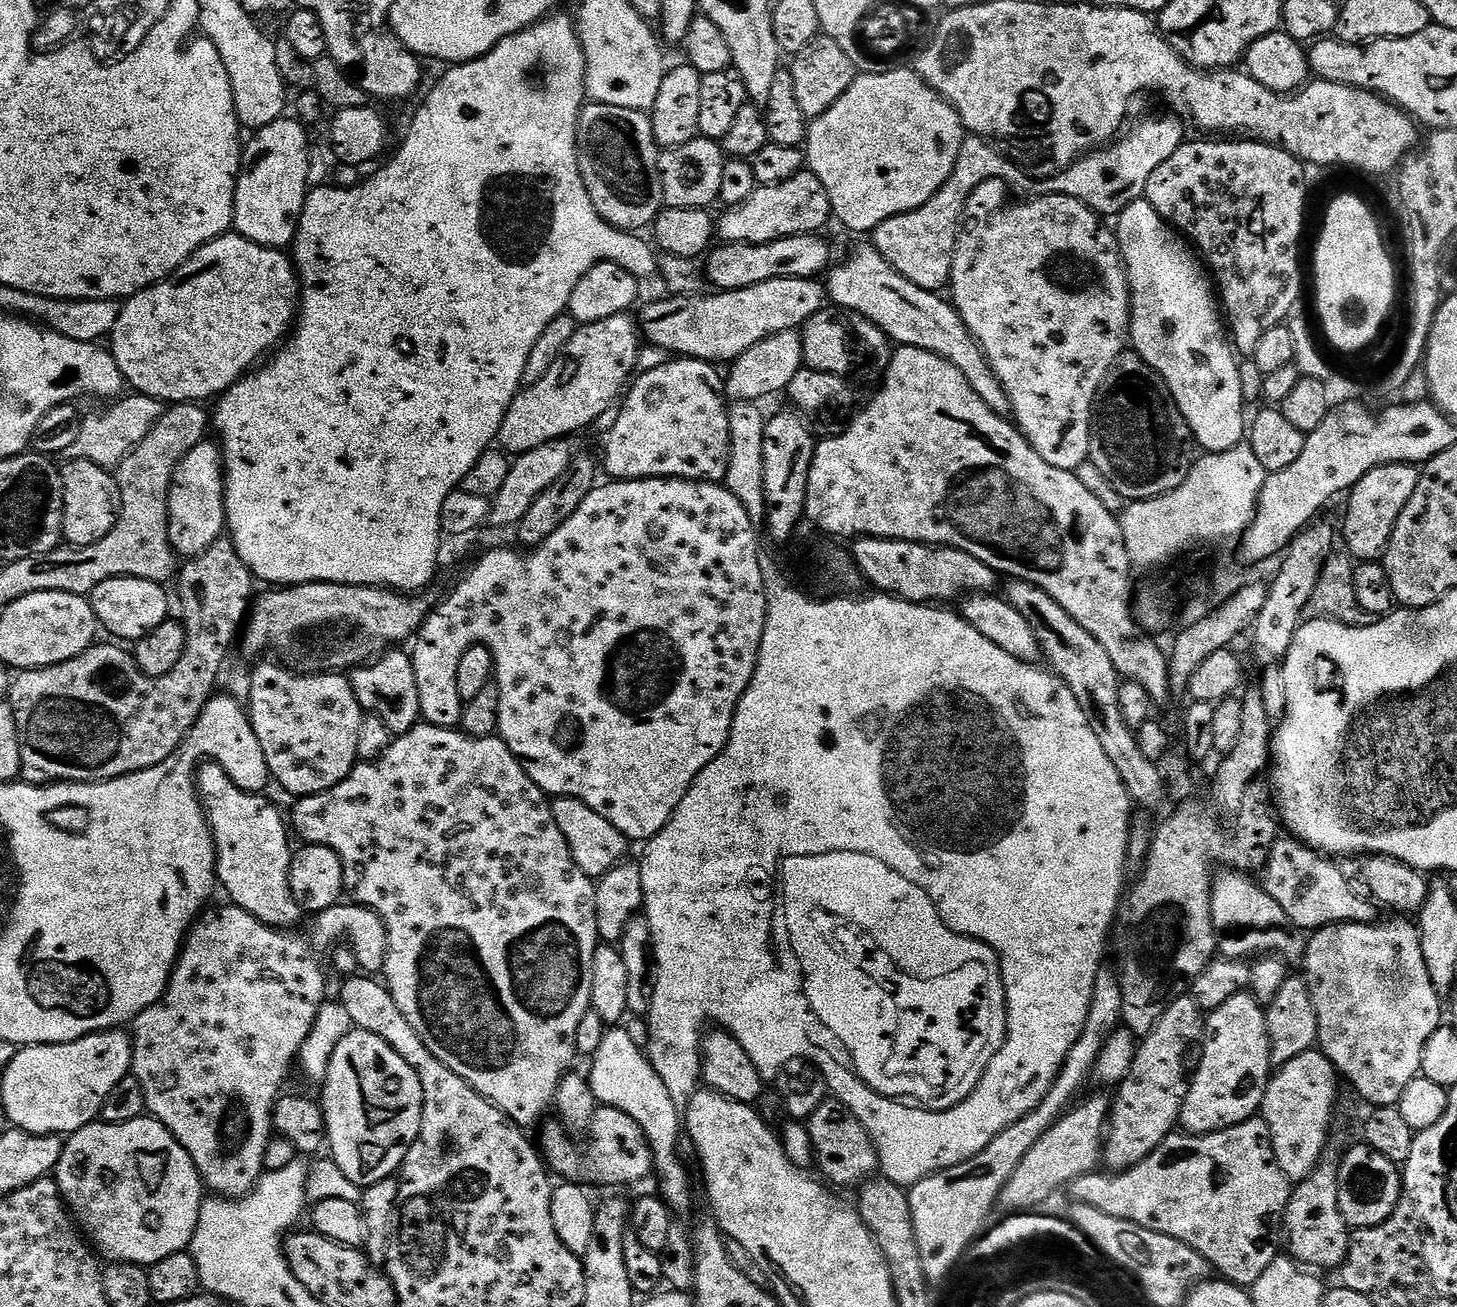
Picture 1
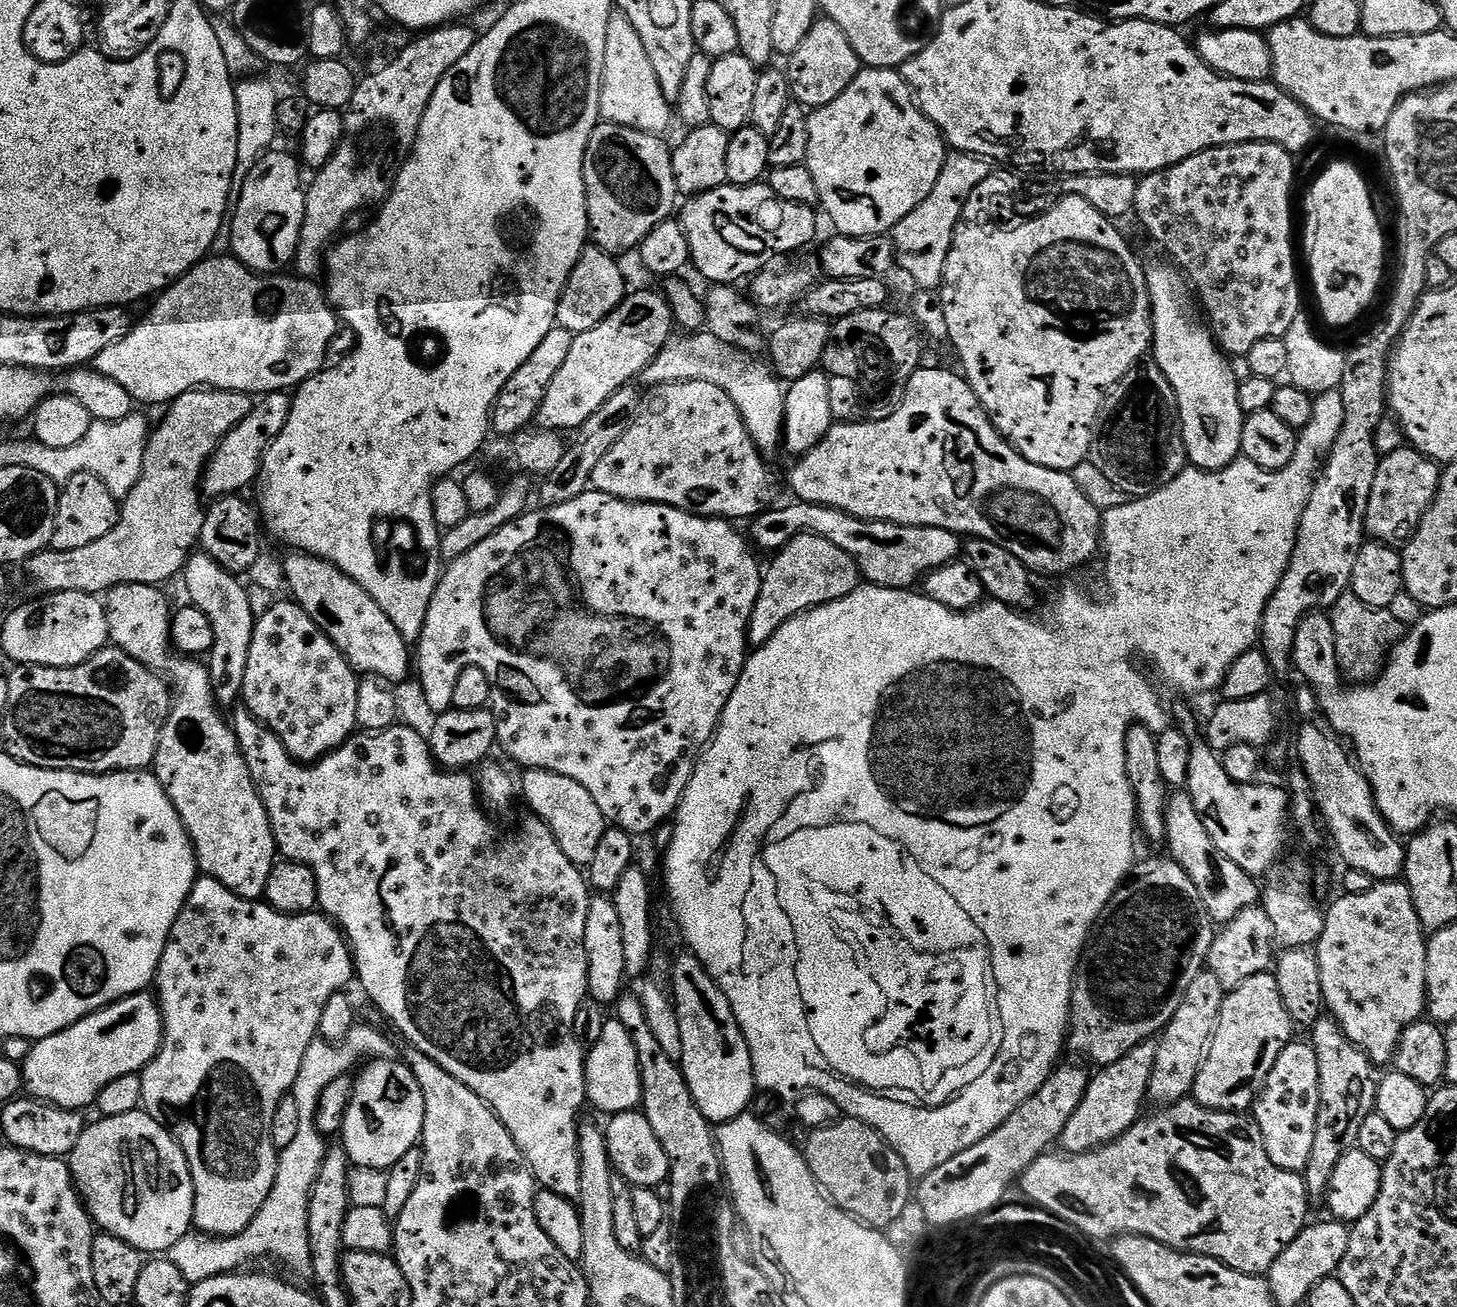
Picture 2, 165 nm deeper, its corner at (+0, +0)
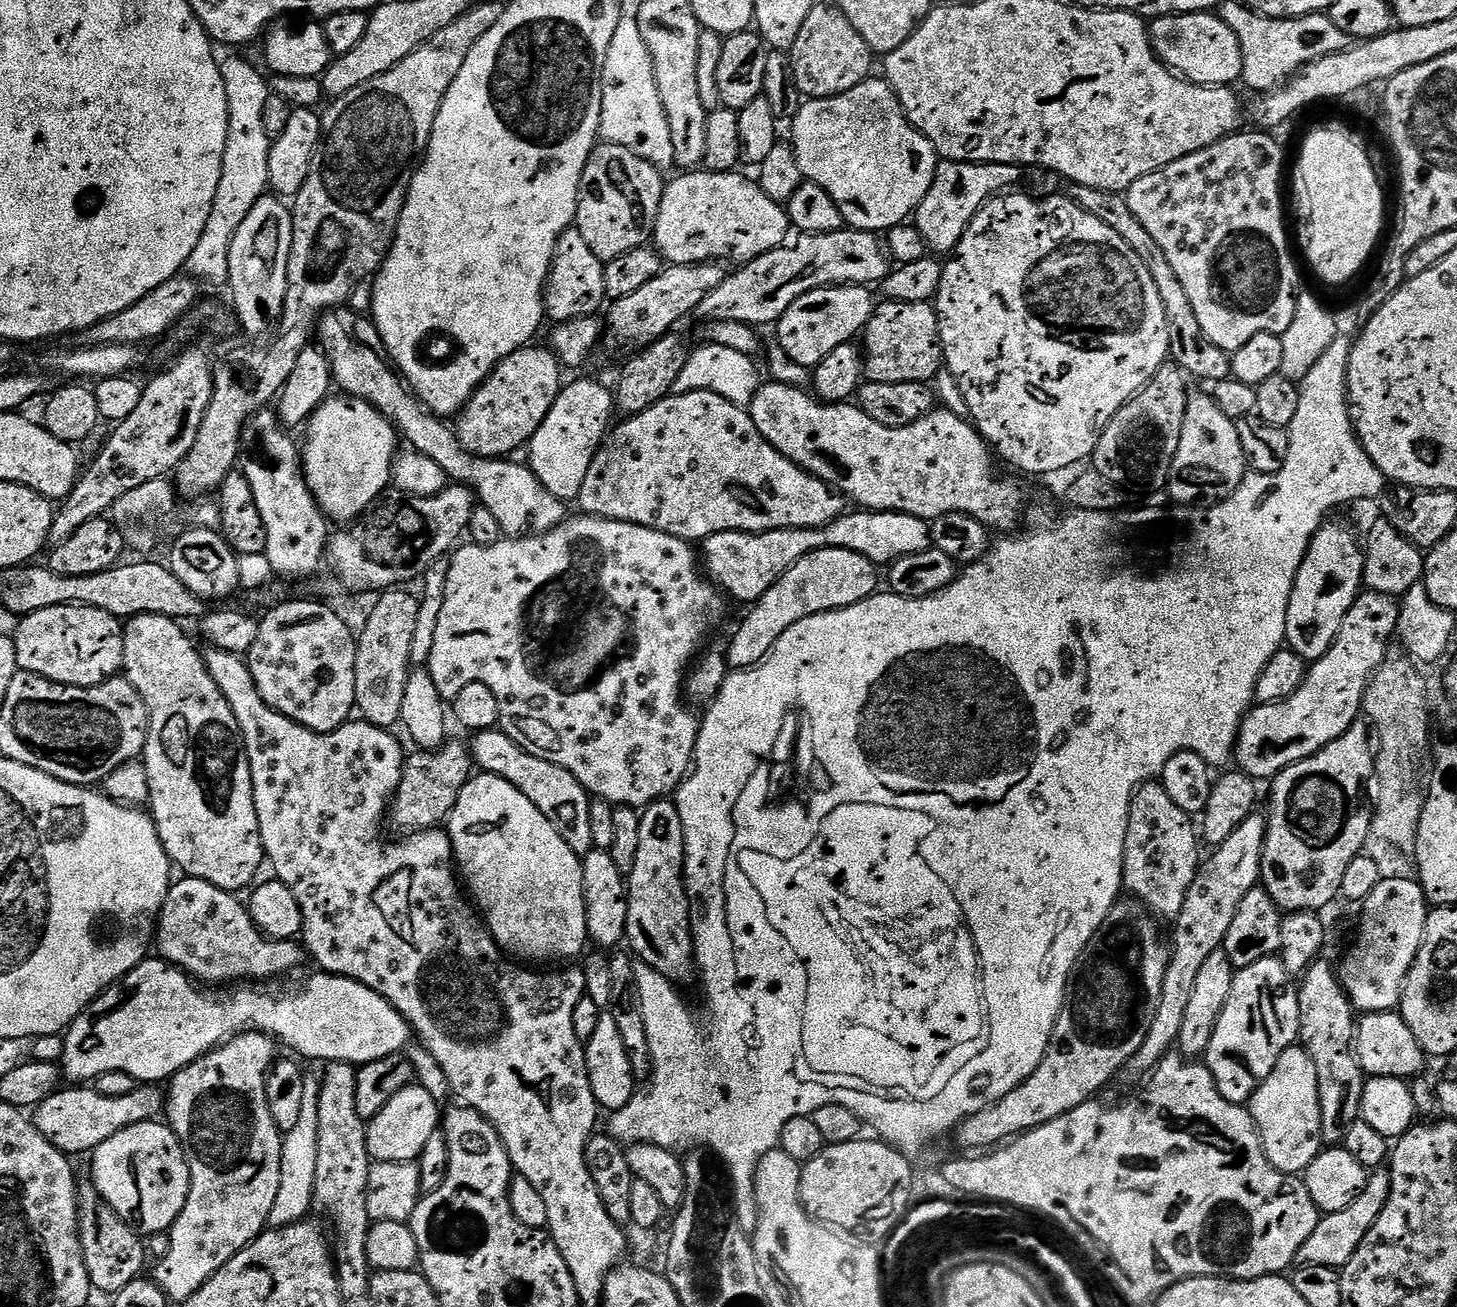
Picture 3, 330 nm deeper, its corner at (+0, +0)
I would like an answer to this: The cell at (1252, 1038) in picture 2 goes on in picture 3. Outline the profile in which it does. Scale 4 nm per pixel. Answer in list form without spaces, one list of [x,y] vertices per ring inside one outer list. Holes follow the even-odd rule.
[[[1267,956],[1252,966],[1237,971],[1234,986],[1230,986],[1230,998],[1226,998],[1226,1006],[1222,1006],[1222,1014],[1218,1018],[1218,1026],[1214,1026],[1214,1038],[1210,1038],[1210,1046],[1206,1053],[1206,1063],[1222,1098],[1235,1104],[1247,1105],[1258,1086],[1274,1070],[1274,1062],[1297,1043],[1300,1034],[1298,1018],[1298,988],[1293,977],[1288,975],[1286,966],[1276,956]]]

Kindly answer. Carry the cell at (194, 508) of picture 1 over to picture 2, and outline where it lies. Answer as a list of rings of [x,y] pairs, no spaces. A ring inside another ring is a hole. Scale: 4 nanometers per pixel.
[[[269,392],[253,407],[248,417],[222,440],[218,450],[208,459],[208,465],[204,468],[202,492],[209,501],[243,493],[243,488],[251,480],[252,483],[259,481],[260,467],[266,450],[276,441],[278,434],[282,434],[290,418],[291,409],[292,396],[288,392]]]

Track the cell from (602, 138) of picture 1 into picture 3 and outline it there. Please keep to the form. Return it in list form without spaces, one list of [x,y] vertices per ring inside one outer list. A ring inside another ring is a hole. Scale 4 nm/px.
[[[600,142],[592,149],[580,179],[580,201],[576,207],[574,226],[600,260],[607,262],[622,254],[630,254],[630,250],[643,248],[653,239],[666,183],[665,177],[660,176],[663,176],[661,169],[655,168],[646,158],[638,158],[638,154],[626,150],[626,146]]]

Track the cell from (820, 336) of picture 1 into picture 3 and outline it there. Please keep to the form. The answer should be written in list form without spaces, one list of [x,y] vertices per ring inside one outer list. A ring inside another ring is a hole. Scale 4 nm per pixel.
[[[890,300],[875,305],[868,325],[862,333],[862,372],[868,380],[883,384],[898,382],[935,381],[935,376],[942,372],[944,364],[944,347],[940,344],[940,319],[936,316],[935,307],[931,303],[915,304],[914,302],[898,302]]]

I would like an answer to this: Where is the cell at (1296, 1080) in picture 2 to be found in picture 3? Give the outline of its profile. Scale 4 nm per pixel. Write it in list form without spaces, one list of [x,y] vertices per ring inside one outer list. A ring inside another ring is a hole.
[[[1299,1046],[1287,1048],[1278,1058],[1278,1062],[1274,1062],[1274,1070],[1270,1070],[1268,1077],[1260,1083],[1258,1090],[1252,1095],[1250,1111],[1270,1166],[1291,1176],[1303,1174],[1310,1166],[1310,1162],[1322,1151],[1320,1139],[1322,1110],[1318,1098],[1318,1070],[1314,1070],[1314,1061],[1310,1054],[1306,1054],[1304,1048]]]

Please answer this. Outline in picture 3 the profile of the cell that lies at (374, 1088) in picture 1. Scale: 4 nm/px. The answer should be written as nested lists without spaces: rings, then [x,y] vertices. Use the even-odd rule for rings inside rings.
[[[413,1082],[407,1088],[398,1090],[374,1119],[367,1121],[368,1152],[373,1161],[382,1163],[402,1163],[419,1161],[430,1134],[434,1134],[442,1124],[442,1108],[438,1101]]]

